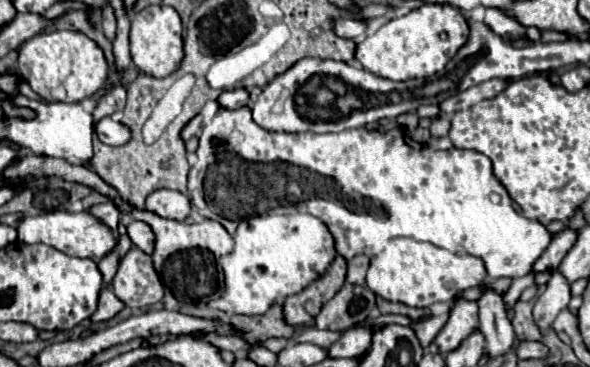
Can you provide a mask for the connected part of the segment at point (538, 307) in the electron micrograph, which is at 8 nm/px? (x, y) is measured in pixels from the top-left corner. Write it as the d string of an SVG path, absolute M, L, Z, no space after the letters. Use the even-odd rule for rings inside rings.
M556 270L552 272L544 294L534 304L534 320L544 330L552 326L554 318L568 306L570 302L570 282Z

